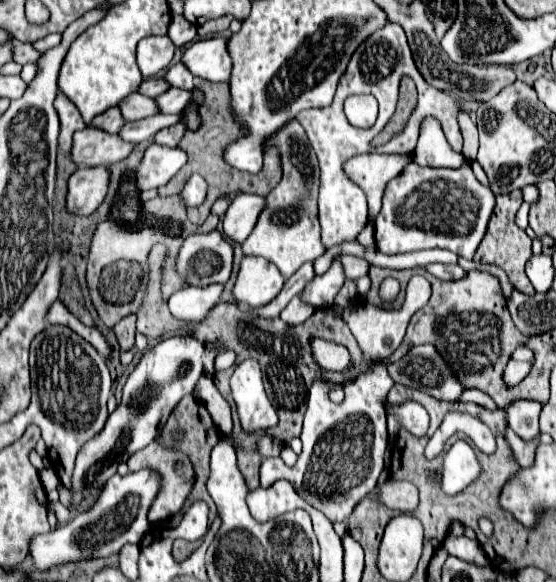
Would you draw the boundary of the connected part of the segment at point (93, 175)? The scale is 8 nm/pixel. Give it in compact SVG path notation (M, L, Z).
M104 166L78 168L68 178L66 210L76 216L90 216L102 202L108 190L108 170Z

